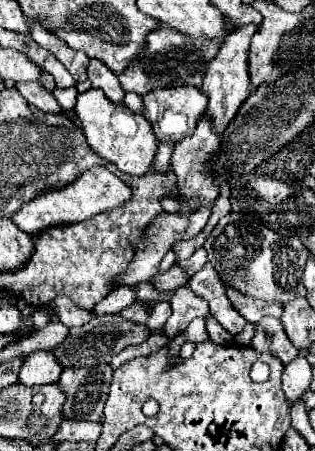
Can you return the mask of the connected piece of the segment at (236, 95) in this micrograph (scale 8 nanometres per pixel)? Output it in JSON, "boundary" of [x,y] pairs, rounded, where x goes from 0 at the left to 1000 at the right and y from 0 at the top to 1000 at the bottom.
{"boundary":[[[775,55],[756,60],[743,73],[730,73],[705,100],[705,109],[692,113],[692,122],[667,135],[667,149],[654,157],[654,175],[641,188],[641,202],[660,211],[660,237],[648,246],[648,255],[660,255],[679,277],[686,277],[686,295],[698,299],[717,277],[737,268],[737,259],[749,255],[756,237],[768,233],[768,224],[794,211],[800,188],[794,188],[794,157],[787,157],[787,104],[794,104],[794,86],[813,73],[813,55]]]}

